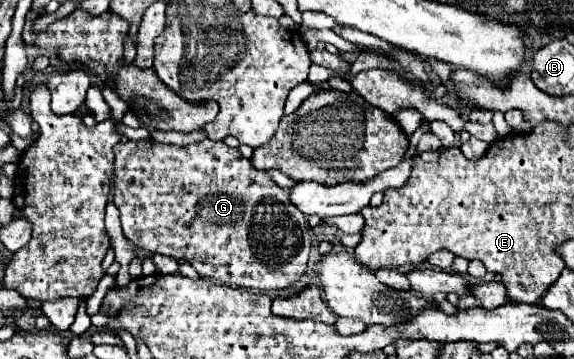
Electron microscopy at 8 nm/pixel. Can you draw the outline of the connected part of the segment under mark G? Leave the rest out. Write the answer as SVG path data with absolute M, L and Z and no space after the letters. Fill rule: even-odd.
M140 140L126 144L118 142L114 146L114 156L112 202L120 210L124 236L134 246L172 256L176 260L184 258L196 268L200 276L210 276L220 280L220 284L240 288L286 288L304 274L310 252L306 216L290 202L290 198L286 198L284 188L272 182L264 170L256 170L236 148L212 140L182 148L154 140Z

